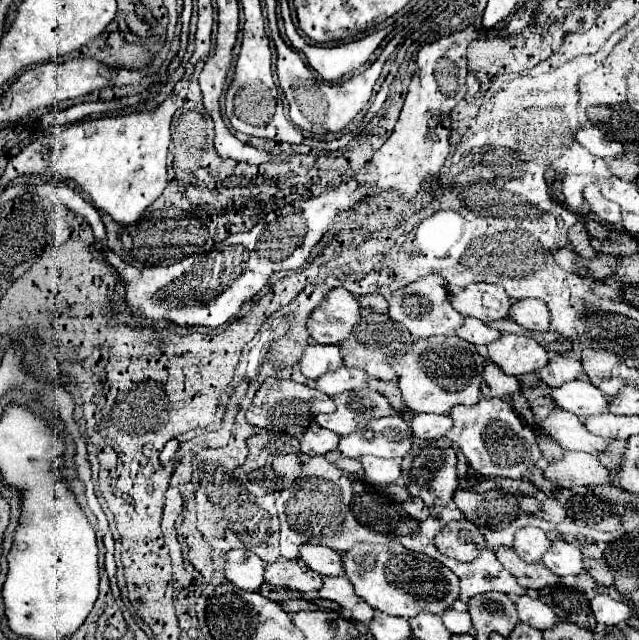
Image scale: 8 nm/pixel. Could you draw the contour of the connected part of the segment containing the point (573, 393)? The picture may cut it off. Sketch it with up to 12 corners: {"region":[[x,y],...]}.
{"region":[[583,380],[553,388],[559,408],[581,418],[603,414],[609,398]]}

